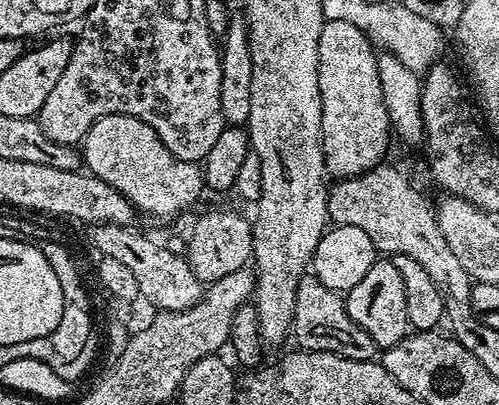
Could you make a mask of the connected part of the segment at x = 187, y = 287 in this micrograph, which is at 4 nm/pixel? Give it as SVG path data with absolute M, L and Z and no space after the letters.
M99 223L92 228L93 243L104 257L115 257L122 265L127 265L139 281L139 293L144 302L149 302L157 311L186 311L202 297L203 284L191 269L184 254L176 255L169 247L140 235L133 227L120 227L114 223Z

